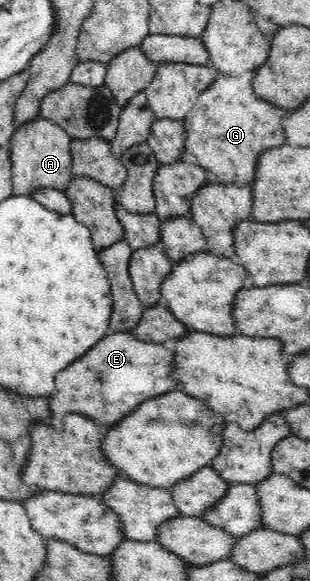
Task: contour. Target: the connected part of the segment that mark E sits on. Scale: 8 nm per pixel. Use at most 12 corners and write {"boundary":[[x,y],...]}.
{"boundary":[[106,334],[56,375],[48,425],[104,429],[178,389],[171,346]]}

